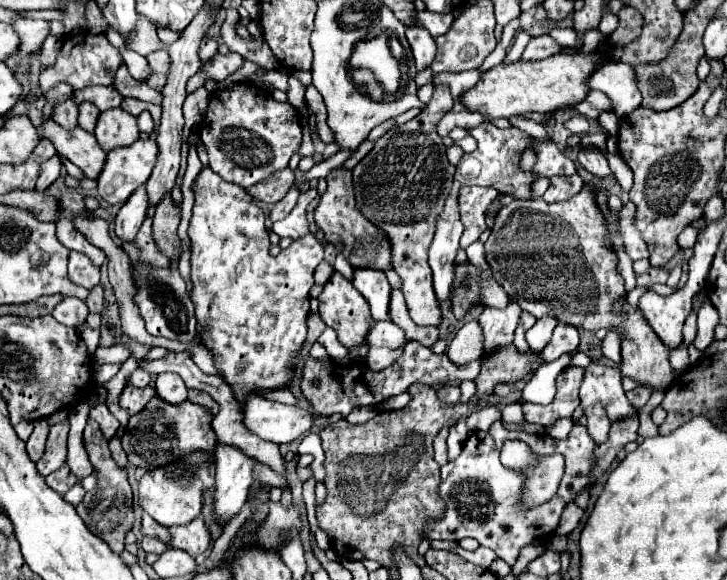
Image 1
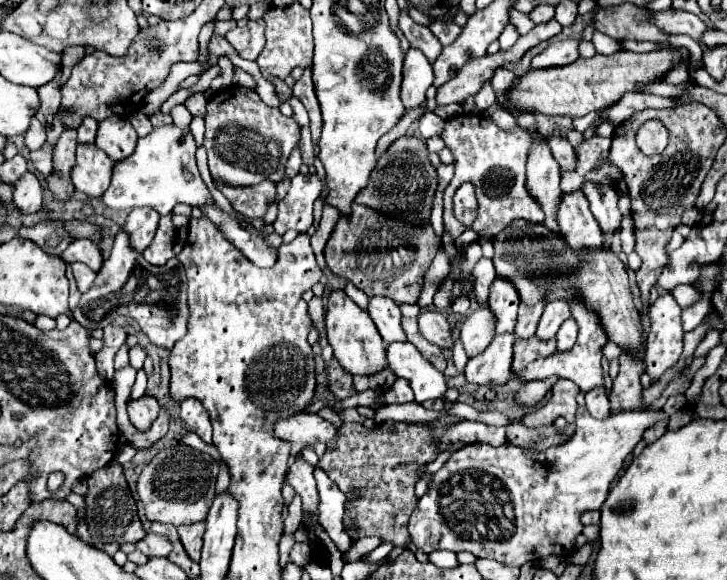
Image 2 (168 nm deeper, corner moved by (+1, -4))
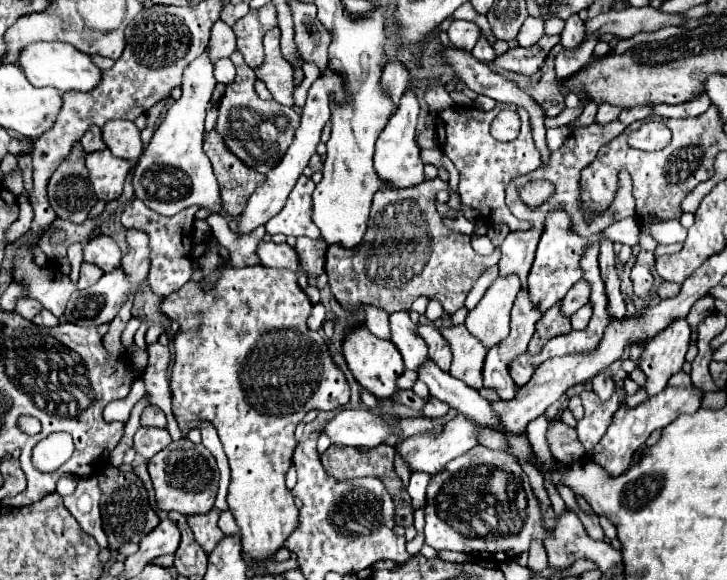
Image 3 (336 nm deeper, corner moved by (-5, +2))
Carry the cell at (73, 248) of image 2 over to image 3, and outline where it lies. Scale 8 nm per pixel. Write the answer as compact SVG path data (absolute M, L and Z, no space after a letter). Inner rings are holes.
M100 235L84 243L84 261L98 265L106 273L118 269L122 265L120 259L122 259L122 251L108 235Z

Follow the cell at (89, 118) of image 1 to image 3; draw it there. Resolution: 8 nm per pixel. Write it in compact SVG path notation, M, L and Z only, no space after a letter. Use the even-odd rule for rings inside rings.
M98 127L86 131L86 135L82 137L82 147L86 153L94 153L94 151L102 151L106 145L102 141L102 133Z

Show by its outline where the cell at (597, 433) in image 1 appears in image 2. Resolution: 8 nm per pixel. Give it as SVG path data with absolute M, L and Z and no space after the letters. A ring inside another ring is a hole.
M600 387L596 391L590 391L586 395L586 407L588 407L588 411L590 411L590 415L594 419L600 419L600 421L608 419L608 415L610 415L610 401L608 401L606 389Z

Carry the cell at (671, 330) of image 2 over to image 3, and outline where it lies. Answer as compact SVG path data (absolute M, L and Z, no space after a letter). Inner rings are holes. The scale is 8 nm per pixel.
M674 321L670 329L664 329L646 345L640 355L640 369L646 375L644 391L648 397L658 395L666 385L668 379L682 371L684 355L688 351L690 341L690 327L686 321Z

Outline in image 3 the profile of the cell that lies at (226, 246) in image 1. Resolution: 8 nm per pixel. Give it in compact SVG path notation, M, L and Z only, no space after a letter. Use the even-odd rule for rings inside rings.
M212 247L204 257L194 259L194 269L202 269L204 279L216 271L222 271L222 277L208 293L202 291L204 279L200 283L188 281L186 287L160 303L160 311L170 321L180 323L182 329L182 333L178 333L174 339L176 359L170 377L172 411L184 439L202 421L216 427L232 469L228 505L242 531L242 549L250 555L250 563L264 561L272 557L300 525L300 513L292 491L288 491L284 485L284 477L296 449L294 429L312 409L334 411L338 407L346 407L350 401L350 387L344 373L334 365L326 341L320 337L320 333L310 331L306 325L312 303L296 283L298 273L262 265L244 269L230 265L224 267L216 247Z

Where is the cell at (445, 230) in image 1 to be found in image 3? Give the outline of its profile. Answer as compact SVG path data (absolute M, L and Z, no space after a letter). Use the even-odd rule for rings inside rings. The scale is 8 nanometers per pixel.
M496 103L496 107L488 113L478 111L474 107L464 109L464 107L448 107L438 113L436 119L436 133L442 149L450 157L450 161L456 165L460 171L460 197L462 203L476 209L480 213L480 219L490 221L490 223L500 223L506 221L506 225L514 229L526 229L526 221L516 219L506 203L504 203L504 189L510 183L510 179L520 177L524 173L530 173L540 167L540 151L534 147L532 135L530 135L530 117L528 111L514 105L514 103ZM502 109L520 109L520 119L522 119L522 131L516 141L510 143L500 143L490 135L490 123L492 119L502 111Z

